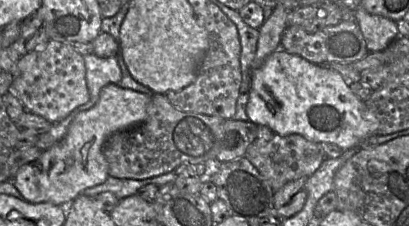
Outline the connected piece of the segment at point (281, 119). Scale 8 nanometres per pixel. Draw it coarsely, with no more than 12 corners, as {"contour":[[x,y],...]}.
{"contour":[[281,49],[251,72],[249,121],[343,150],[377,119],[335,70]]}

